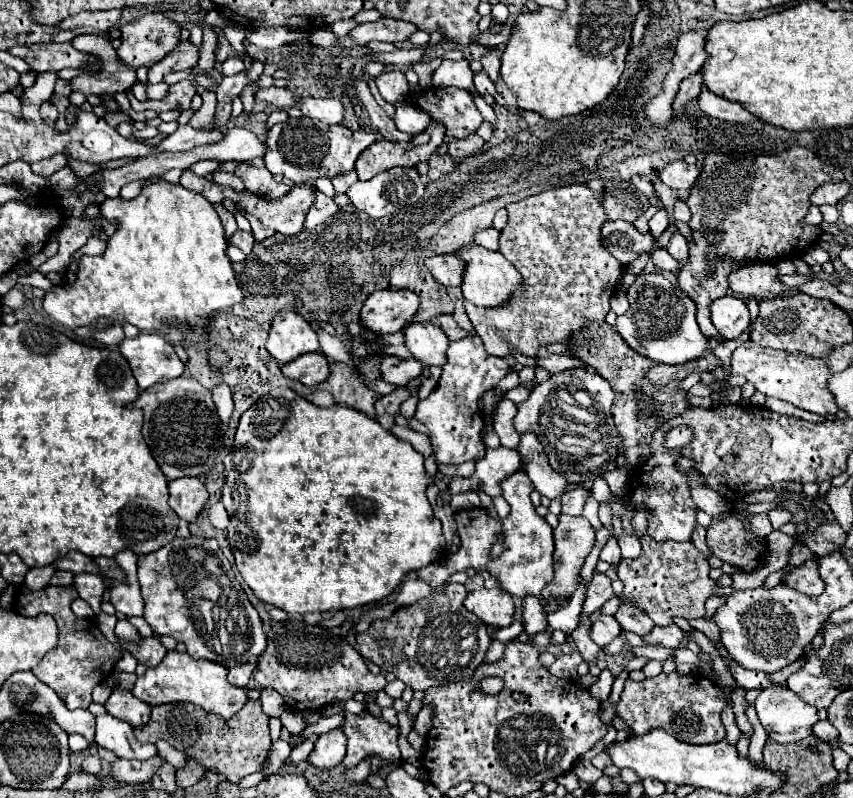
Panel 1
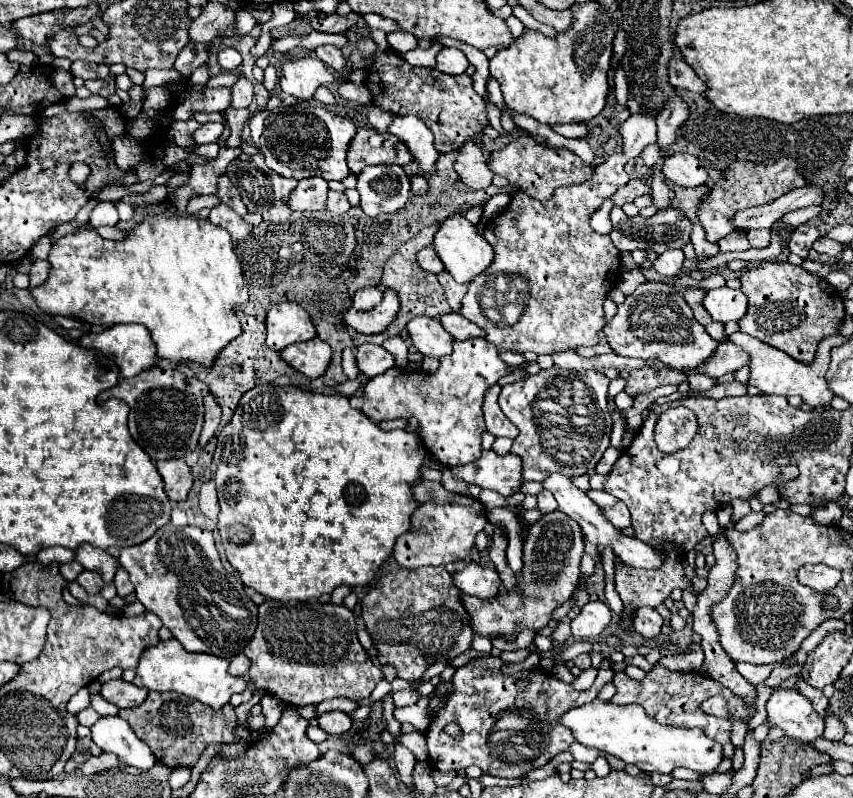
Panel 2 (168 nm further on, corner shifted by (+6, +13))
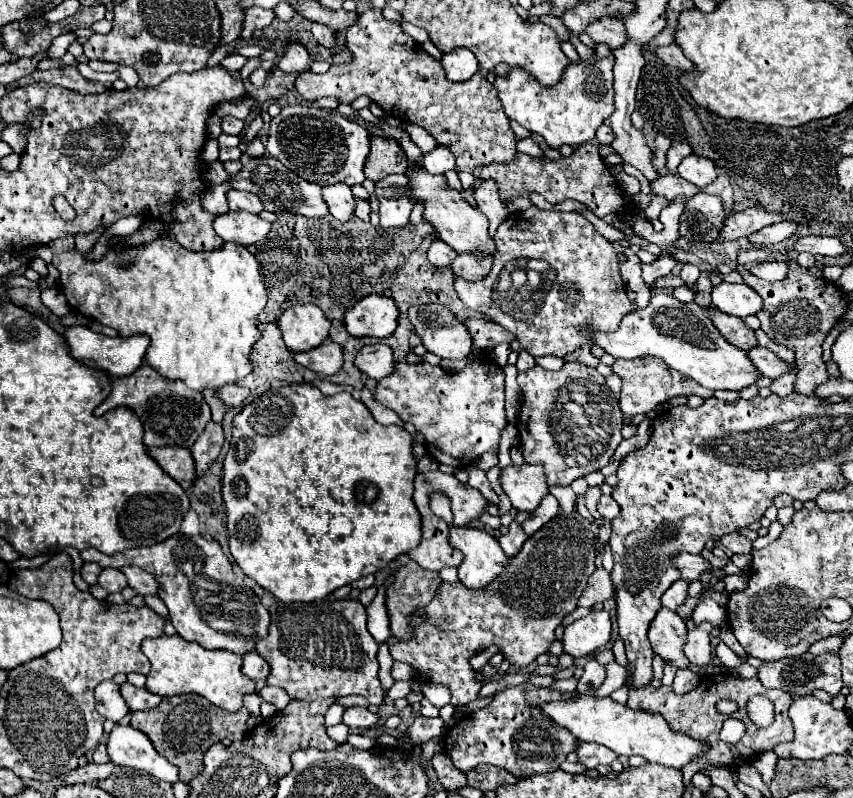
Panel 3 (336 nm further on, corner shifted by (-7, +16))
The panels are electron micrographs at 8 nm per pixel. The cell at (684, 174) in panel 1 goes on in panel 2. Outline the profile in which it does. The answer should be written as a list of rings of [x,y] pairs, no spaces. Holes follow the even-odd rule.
[[[675,153],[667,157],[661,173],[675,185],[683,187],[699,187],[707,183],[707,171],[699,165],[697,157],[689,153]]]

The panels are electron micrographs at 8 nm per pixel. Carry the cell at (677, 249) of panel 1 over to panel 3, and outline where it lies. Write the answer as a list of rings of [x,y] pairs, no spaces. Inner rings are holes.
[[[684,264],[684,266],[682,266],[680,278],[684,280],[686,286],[694,286],[696,280],[698,280],[698,276],[700,276],[700,270],[698,270],[694,264]]]

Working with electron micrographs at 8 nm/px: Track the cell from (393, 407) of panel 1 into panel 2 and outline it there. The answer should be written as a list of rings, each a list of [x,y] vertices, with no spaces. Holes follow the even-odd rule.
[[[471,337],[467,341],[455,341],[453,353],[439,359],[441,365],[435,373],[403,371],[393,367],[373,379],[363,389],[361,411],[375,423],[383,419],[409,419],[415,417],[423,427],[423,443],[427,451],[437,457],[445,467],[465,465],[481,455],[483,421],[483,395],[485,391],[507,373],[513,373],[509,365],[499,357],[499,349],[483,337]]]

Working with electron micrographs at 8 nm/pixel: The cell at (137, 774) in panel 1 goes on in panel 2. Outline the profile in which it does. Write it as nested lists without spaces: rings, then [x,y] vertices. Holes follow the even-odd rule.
[[[101,753],[97,757],[89,757],[83,765],[81,765],[81,773],[83,775],[93,775],[93,773],[99,773],[99,771],[107,771],[107,769],[113,769],[119,765],[119,757],[113,755],[113,753]]]

